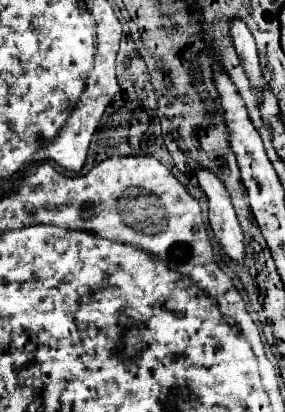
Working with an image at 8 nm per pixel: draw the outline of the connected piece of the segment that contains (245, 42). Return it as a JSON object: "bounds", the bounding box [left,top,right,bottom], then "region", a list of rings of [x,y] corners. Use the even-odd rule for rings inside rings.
{"bounds":[231,21,265,89],"region":[[[233,21],[231,23],[231,39],[233,39],[235,51],[241,59],[241,63],[245,65],[251,87],[263,89],[265,83],[261,81],[261,69],[259,69],[259,61],[257,61],[257,47],[255,47],[253,35],[249,33],[249,29],[245,27],[243,21]]]}

